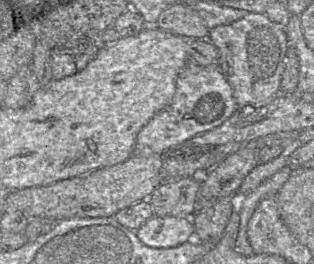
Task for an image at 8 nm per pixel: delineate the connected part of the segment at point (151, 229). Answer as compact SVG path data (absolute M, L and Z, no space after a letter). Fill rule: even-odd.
M153 215L136 230L136 236L146 246L170 248L188 241L193 232L191 218Z

